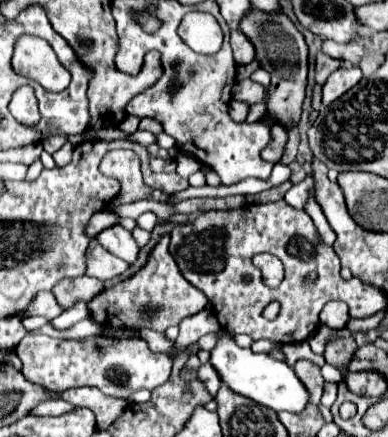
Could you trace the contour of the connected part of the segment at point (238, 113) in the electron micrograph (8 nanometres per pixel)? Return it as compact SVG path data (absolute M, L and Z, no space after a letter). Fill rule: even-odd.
M231 101L229 103L229 113L233 117L233 121L245 121L245 117L249 115L249 109L251 105L245 105L245 101Z

